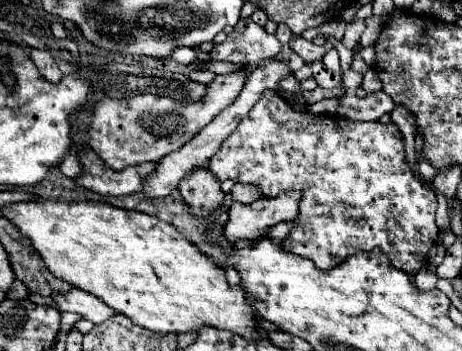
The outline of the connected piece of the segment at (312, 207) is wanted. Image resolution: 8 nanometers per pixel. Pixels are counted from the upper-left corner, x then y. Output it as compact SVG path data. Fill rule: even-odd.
M265 91L241 119L237 129L223 141L221 149L211 157L209 169L217 181L233 179L235 183L259 187L263 197L275 197L283 191L299 191L299 217L295 219L293 231L283 239L283 249L311 259L323 271L337 267L337 263L343 263L359 251L381 249L389 257L391 267L413 277L428 260L426 257L433 243L439 241L439 227L435 225L437 199L409 169L403 137L393 123L357 123L343 117L313 115L307 109L293 109L293 105L275 91Z

